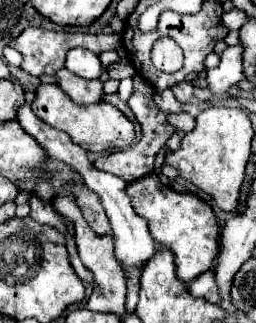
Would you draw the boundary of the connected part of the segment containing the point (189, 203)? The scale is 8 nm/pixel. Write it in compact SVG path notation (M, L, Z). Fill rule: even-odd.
M155 173L141 177L127 185L127 195L131 197L137 215L147 219L149 231L157 243L167 245L175 253L177 277L185 283L193 281L197 275L213 267L213 259L219 253L217 247L217 219L213 209L193 193L177 193L165 187Z

